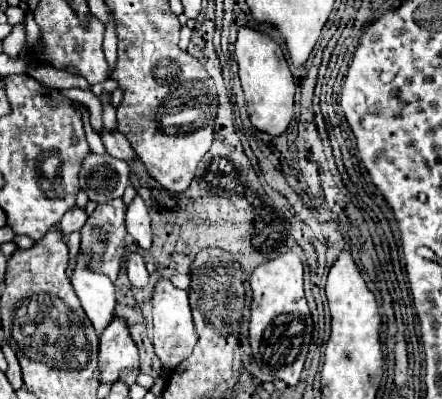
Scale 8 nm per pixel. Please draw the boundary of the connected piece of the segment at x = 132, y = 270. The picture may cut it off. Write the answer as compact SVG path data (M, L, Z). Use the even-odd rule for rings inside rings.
M131 253L127 261L127 275L133 287L147 287L149 283L149 271L145 269L145 261L139 253Z

